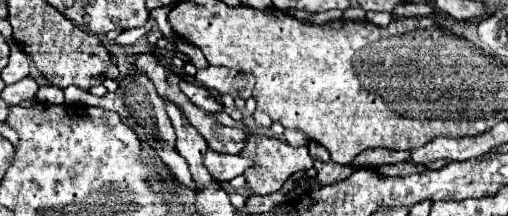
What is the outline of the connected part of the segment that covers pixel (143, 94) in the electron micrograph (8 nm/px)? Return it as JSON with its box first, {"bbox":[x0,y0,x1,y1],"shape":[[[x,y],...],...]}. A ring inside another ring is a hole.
{"bbox":[66,64,198,192],"shape":[[[132,64],[128,68],[128,74],[124,78],[118,80],[118,88],[114,92],[106,92],[104,96],[92,96],[90,92],[86,90],[80,90],[78,86],[68,86],[66,88],[66,102],[74,104],[74,106],[98,106],[98,108],[104,108],[104,110],[114,110],[122,122],[126,126],[130,126],[132,130],[136,130],[142,138],[148,140],[148,144],[156,150],[156,154],[160,156],[160,160],[174,172],[176,180],[184,186],[188,186],[190,190],[198,192],[196,186],[194,186],[194,180],[192,180],[192,174],[186,166],[186,160],[176,152],[176,138],[174,138],[174,128],[170,124],[170,118],[166,114],[166,108],[164,108],[164,100],[158,98],[158,92],[154,90],[150,78],[146,76],[146,72],[140,72],[136,70],[136,66]]]}

